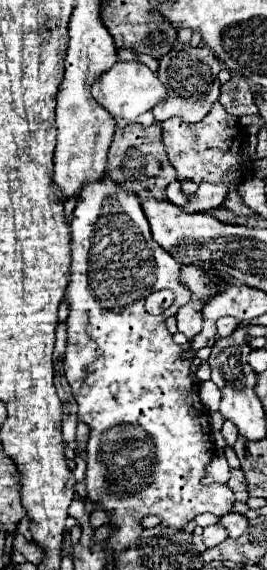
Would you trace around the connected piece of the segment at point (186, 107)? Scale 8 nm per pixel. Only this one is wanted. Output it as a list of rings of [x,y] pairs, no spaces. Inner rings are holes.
[[[174,45],[162,59],[160,59],[160,69],[158,77],[162,79],[162,85],[166,87],[166,101],[160,103],[158,107],[152,109],[156,121],[166,121],[172,117],[182,119],[184,123],[196,123],[200,121],[210,107],[218,101],[220,95],[220,83],[218,83],[218,73],[222,65],[220,61],[206,49],[206,47],[192,47],[192,45]]]

